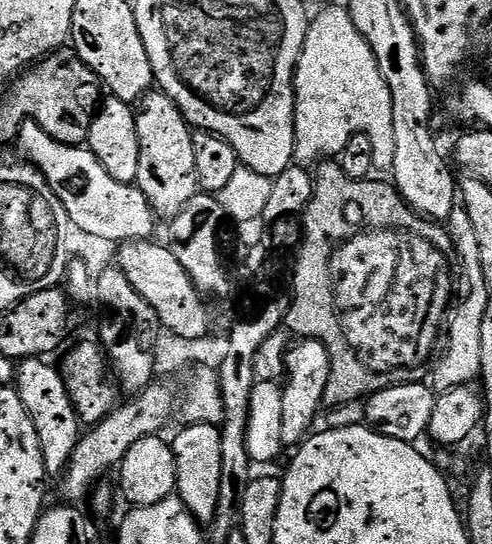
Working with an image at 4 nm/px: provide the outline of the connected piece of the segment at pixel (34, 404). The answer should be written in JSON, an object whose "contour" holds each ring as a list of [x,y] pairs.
{"contour":[[[27,357],[17,362],[16,388],[20,403],[24,403],[36,427],[47,478],[58,479],[66,472],[72,459],[72,451],[76,451],[78,446],[80,422],[59,368],[55,364],[49,365],[48,362],[49,360],[41,357]]]}

